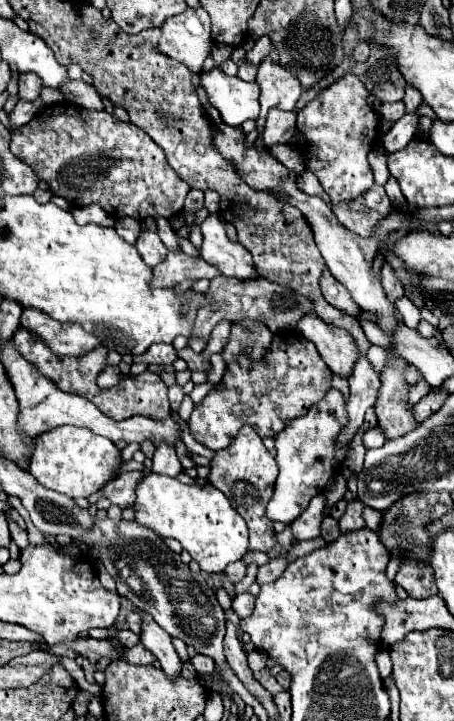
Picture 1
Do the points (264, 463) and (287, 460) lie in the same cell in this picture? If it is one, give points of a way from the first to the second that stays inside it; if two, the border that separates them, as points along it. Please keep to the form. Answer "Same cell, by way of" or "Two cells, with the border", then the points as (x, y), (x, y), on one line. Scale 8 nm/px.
Two cells, with the border (273, 523), (268, 518), (267, 505), (274, 495), (275, 483), (279, 472), (275, 456)

